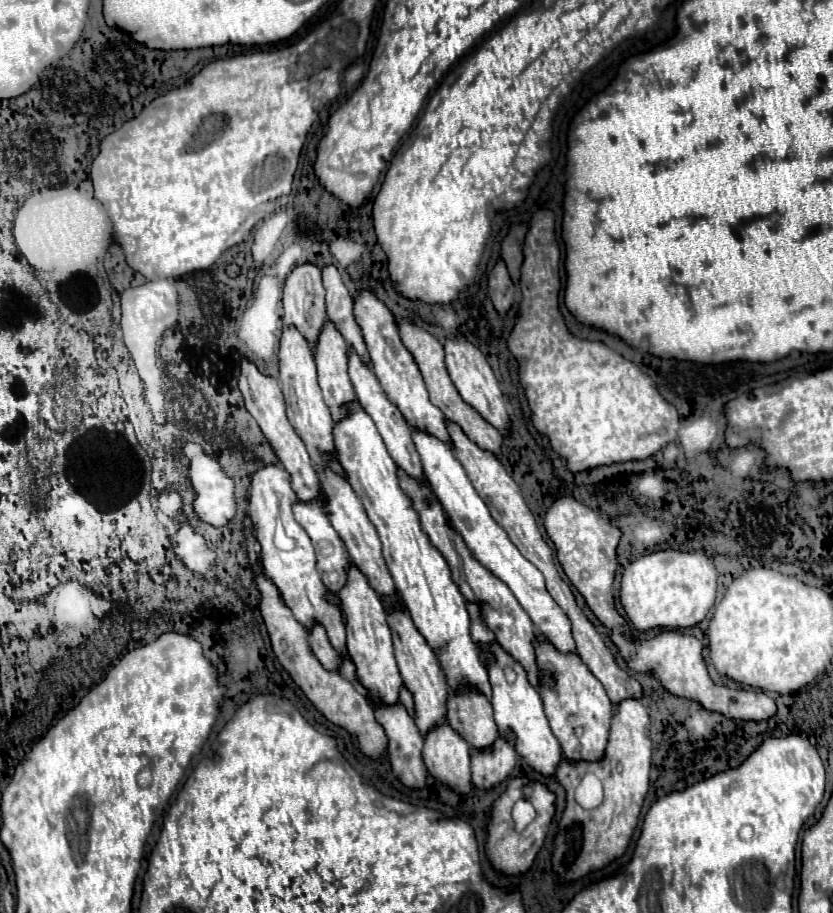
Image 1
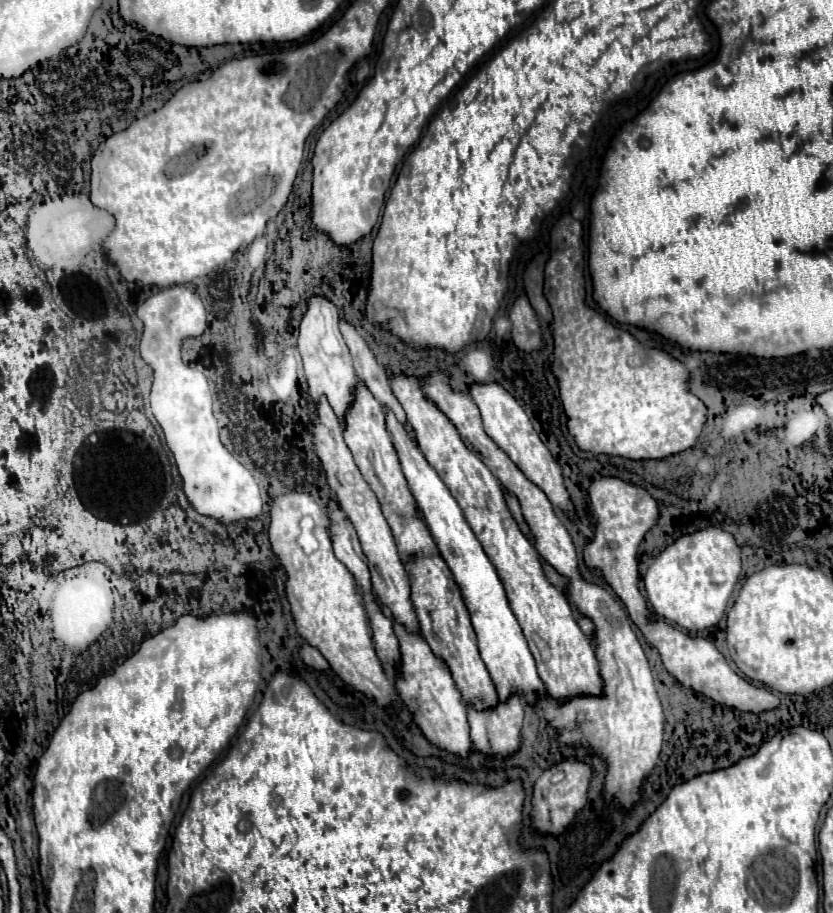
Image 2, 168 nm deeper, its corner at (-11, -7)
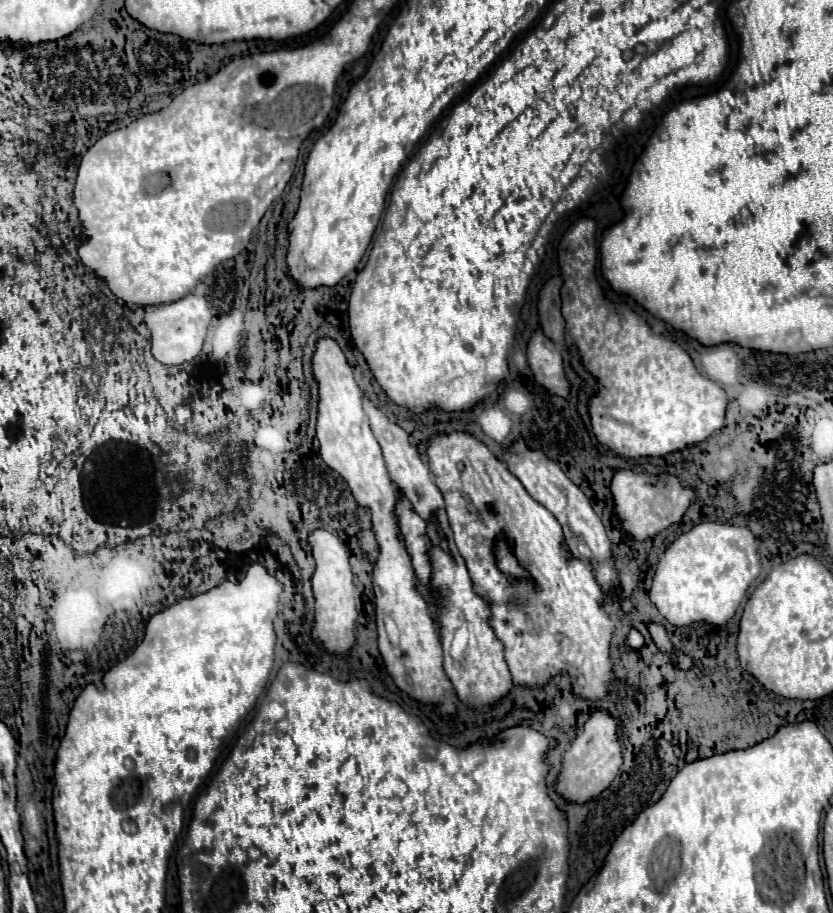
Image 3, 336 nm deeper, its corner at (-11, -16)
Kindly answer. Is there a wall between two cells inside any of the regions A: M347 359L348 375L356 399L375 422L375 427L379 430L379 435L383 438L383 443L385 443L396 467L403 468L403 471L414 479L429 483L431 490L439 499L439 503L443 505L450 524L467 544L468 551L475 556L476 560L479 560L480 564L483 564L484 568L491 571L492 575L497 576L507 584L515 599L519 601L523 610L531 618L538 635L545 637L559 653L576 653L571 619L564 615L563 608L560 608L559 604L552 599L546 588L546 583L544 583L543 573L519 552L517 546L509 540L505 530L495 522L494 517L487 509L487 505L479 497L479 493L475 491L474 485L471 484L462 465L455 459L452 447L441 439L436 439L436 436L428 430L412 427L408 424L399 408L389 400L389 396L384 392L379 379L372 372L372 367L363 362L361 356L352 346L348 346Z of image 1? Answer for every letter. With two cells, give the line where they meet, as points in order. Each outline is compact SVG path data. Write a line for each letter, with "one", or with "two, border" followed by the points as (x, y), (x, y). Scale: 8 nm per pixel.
A: two, border (411, 426), (412, 444), (417, 452), (425, 481)

